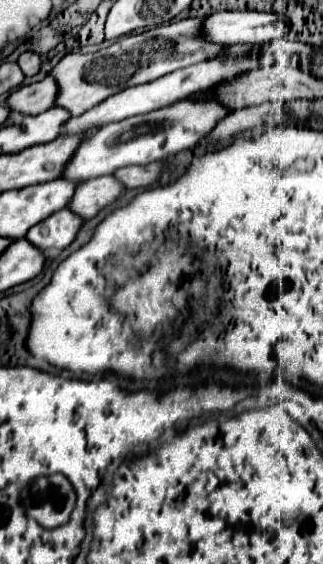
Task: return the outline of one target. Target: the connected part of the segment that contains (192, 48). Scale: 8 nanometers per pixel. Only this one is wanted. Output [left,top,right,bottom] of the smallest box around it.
[52,19,224,115]

